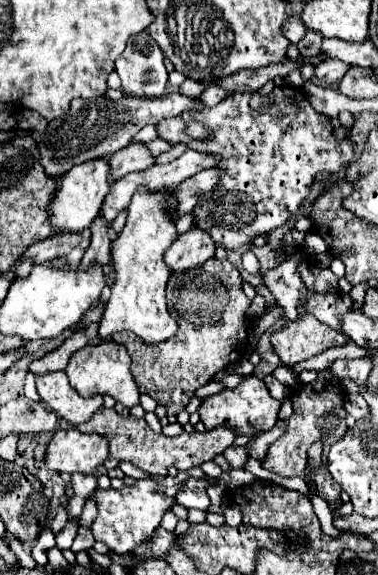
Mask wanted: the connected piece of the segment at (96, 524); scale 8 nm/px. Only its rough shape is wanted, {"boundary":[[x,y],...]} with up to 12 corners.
{"boundary":[[151,477],[97,489],[95,541],[133,553],[177,503]]}

